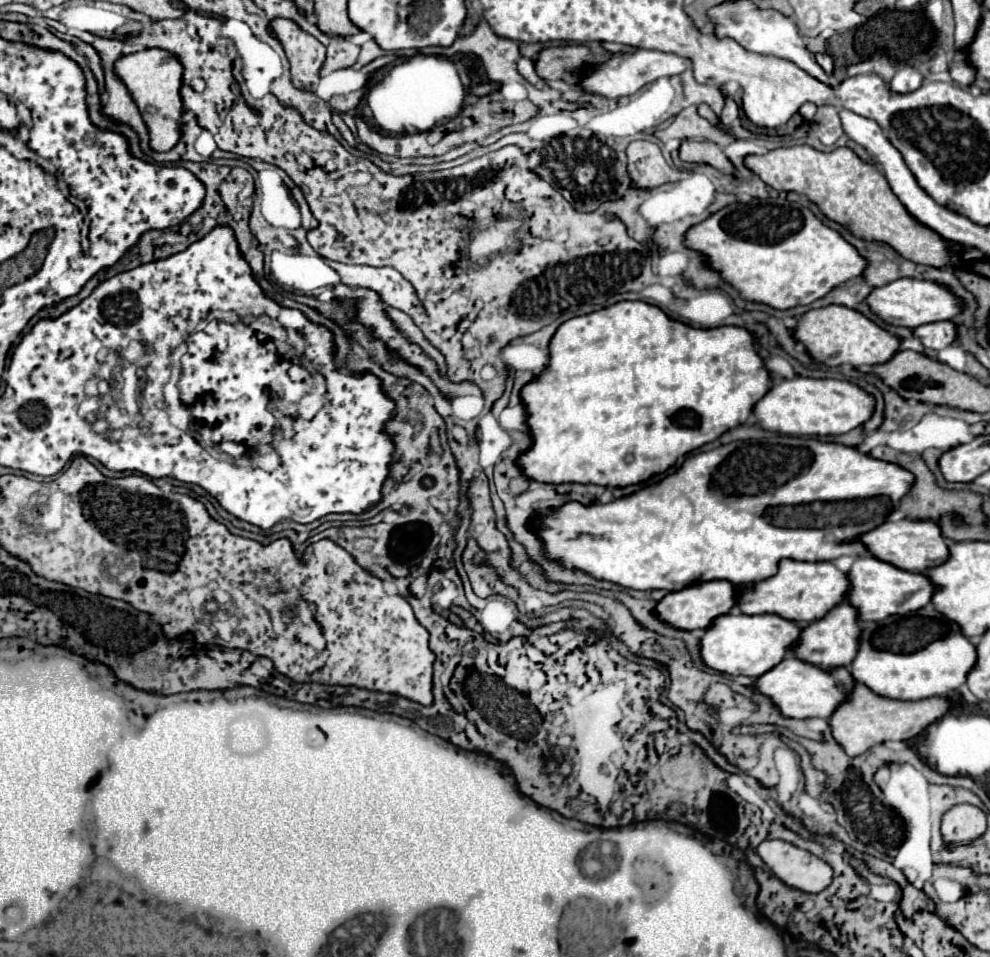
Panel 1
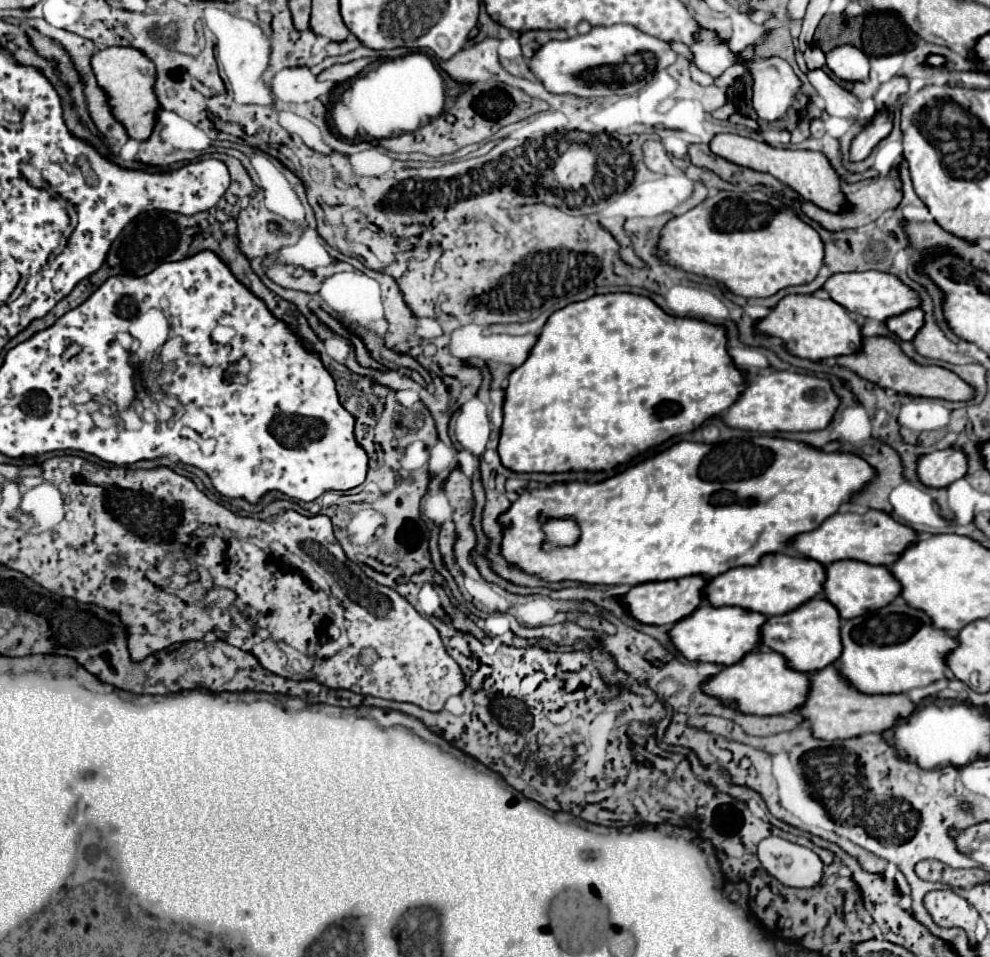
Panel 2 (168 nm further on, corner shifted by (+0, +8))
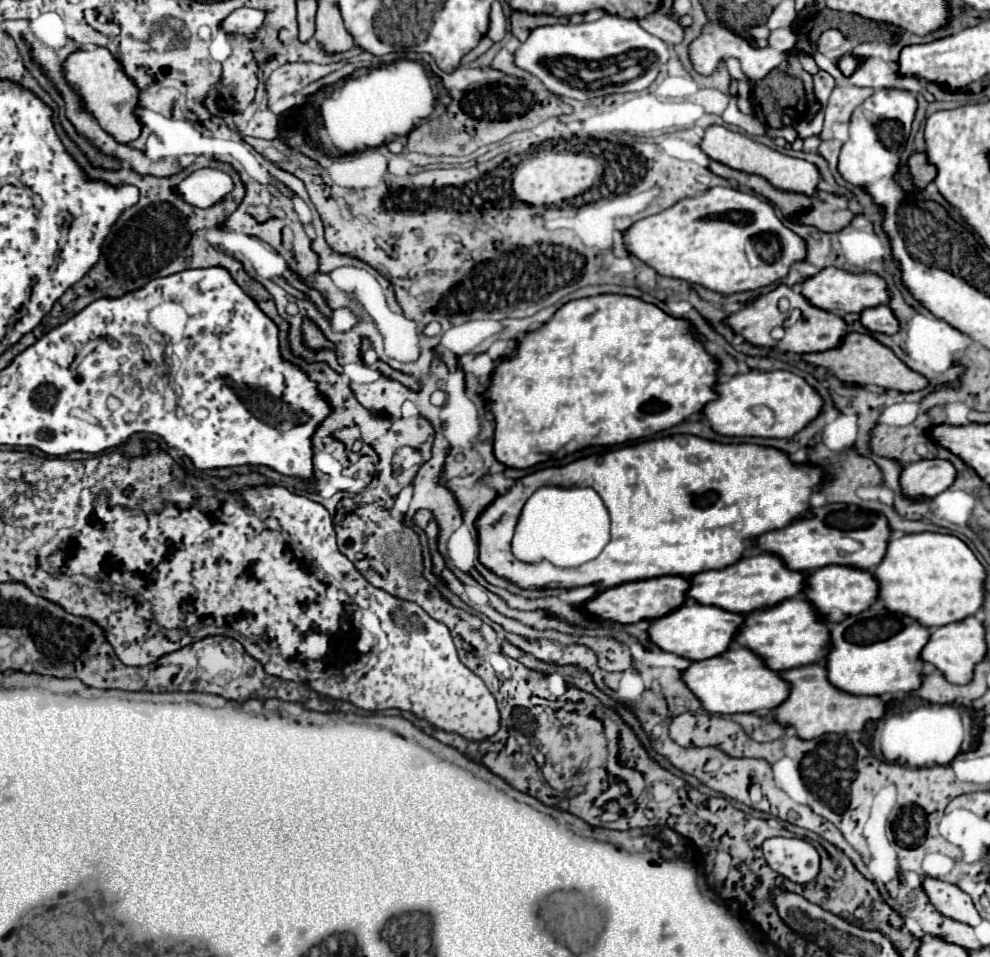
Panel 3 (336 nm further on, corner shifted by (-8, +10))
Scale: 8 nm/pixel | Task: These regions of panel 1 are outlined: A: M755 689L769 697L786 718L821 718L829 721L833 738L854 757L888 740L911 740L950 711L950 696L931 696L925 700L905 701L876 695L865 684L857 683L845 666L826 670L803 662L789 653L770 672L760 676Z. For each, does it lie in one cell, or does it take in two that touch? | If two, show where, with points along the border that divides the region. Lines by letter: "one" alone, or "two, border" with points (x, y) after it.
A: two, border (857, 683), (847, 698), (831, 714), (829, 721)

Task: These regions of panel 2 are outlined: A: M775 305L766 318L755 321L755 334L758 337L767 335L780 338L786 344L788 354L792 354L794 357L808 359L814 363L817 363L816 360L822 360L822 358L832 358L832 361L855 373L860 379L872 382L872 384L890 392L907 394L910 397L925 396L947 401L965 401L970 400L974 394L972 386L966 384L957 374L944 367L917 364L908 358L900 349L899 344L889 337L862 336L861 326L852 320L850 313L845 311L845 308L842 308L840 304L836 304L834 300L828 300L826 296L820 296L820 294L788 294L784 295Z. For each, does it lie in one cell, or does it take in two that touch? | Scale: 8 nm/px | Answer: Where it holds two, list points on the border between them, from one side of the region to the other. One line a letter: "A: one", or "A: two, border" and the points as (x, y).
A: two, border (862, 336), (860, 338), (860, 347), (855, 352), (839, 355), (834, 360)

